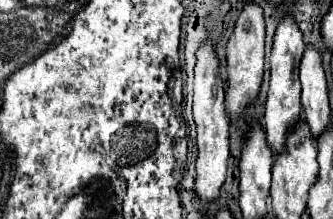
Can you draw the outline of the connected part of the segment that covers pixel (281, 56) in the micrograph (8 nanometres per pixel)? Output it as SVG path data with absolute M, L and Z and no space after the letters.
M284 16L276 28L276 34L274 34L274 48L272 48L272 56L270 56L270 84L268 84L266 112L264 112L264 126L268 132L268 144L274 148L276 154L284 148L288 132L292 130L294 122L300 118L302 104L300 104L298 68L300 68L302 54L304 54L302 32L292 16Z

